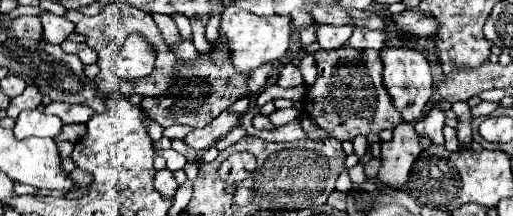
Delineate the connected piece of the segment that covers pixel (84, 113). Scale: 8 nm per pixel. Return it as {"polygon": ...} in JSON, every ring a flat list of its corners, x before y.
{"polygon":[[50,102,42,108,46,114,58,116,64,124,84,124,94,116,94,110,82,104,66,104,66,102]]}

